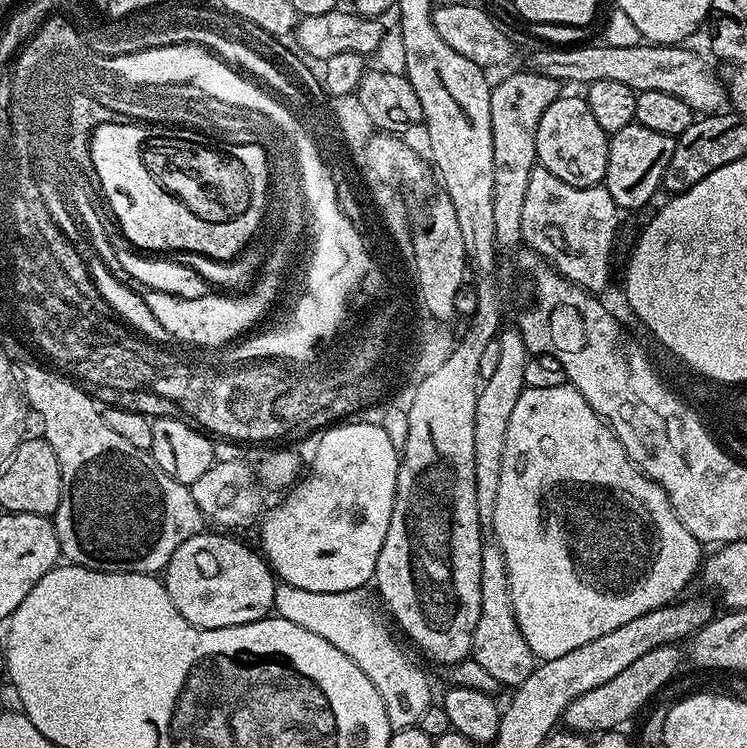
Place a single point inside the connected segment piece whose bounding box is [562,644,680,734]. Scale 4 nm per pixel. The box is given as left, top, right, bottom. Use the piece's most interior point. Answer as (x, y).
(605, 708)

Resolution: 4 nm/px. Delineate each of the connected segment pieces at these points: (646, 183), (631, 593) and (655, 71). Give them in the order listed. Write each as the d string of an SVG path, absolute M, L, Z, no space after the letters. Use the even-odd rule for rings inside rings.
M635 122L611 133L603 186L620 210L644 208L651 202L652 195L661 191L670 158L674 158L676 141L675 136L658 134L658 130L646 130L646 126Z
M567 382L562 386L550 386L549 388L525 388L524 392L518 398L518 403L514 406L514 414L510 414L510 426L506 429L506 450L502 450L502 474L498 478L498 500L496 502L496 519L494 521L494 529L495 528L496 536L494 536L494 542L502 550L502 554L506 558L506 574L510 582L510 598L512 599L514 618L522 630L522 638L526 638L526 646L530 646L530 650L536 655L537 661L540 662L553 660L554 658L562 658L562 654L570 654L570 650L578 650L578 646L590 642L593 638L602 638L602 634L610 634L610 630L618 630L618 626L626 626L626 622L630 622L630 618L638 618L638 614L646 614L650 610L661 608L663 604L673 603L673 601L683 593L680 591L682 591L695 576L697 579L698 573L702 568L702 555L700 556L702 545L699 540L694 538L694 534L690 534L690 530L686 530L686 526L682 526L682 522L678 522L678 514L674 514L666 490L662 490L662 486L655 484L649 476L645 476L644 473L632 463L632 460L626 454L626 450L618 442L618 438L612 433L612 429L609 428L608 425L604 423L603 418L588 405L586 398L582 398L582 394L578 394L578 390Z
M605 42L598 44L584 44L581 48L540 48L532 56L531 71L540 72L561 82L569 80L572 84L587 86L594 82L609 80L610 82L622 82L630 86L635 92L646 90L666 90L666 94L674 94L676 98L682 98L686 106L692 108L693 113L705 116L714 116L717 112L725 111L730 101L723 83L716 81L716 72L696 52L691 52L688 46L673 46L670 44L649 44L641 42L638 45L619 47L610 46Z

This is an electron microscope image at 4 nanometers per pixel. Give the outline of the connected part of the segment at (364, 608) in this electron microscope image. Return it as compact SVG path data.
M280 582L276 585L272 607L275 615L286 622L294 622L294 626L302 626L302 630L310 630L310 634L318 634L318 638L326 638L330 646L342 650L370 682L374 682L374 690L378 690L378 698L382 698L382 706L386 706L386 718L390 718L390 726L398 728L415 728L422 718L422 710L430 703L428 692L424 688L408 688L408 680L420 680L424 672L400 649L398 641L392 637L393 629L383 624L376 614L376 608L364 597L363 591L355 592L315 592L314 590L298 590L298 586Z

